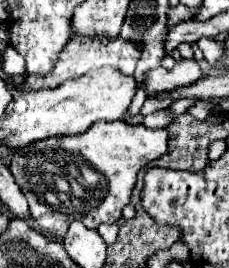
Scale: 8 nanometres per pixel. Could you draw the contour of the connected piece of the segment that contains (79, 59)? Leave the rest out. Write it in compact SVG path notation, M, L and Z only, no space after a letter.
M72 35L70 41L64 45L64 51L58 57L56 67L48 73L48 75L26 75L24 83L20 85L20 91L38 91L38 89L54 89L60 83L64 83L66 79L74 79L84 75L90 69L96 67L116 67L120 71L126 71L126 75L132 75L136 69L136 63L140 59L140 45L124 39L124 37L110 37L110 35L102 35L102 37L84 37L84 35Z

